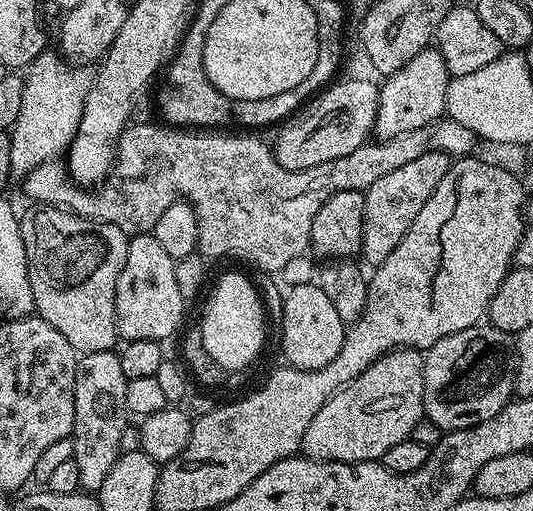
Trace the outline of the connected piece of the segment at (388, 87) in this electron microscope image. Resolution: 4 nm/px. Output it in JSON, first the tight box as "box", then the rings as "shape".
{"box":[373,48,452,139],"shape":[[[428,48],[417,52],[405,68],[386,75],[379,86],[379,103],[373,131],[376,139],[401,136],[403,132],[413,132],[415,128],[425,128],[425,124],[444,117],[447,109],[447,89],[452,77],[445,68],[445,60],[438,48]]]}

